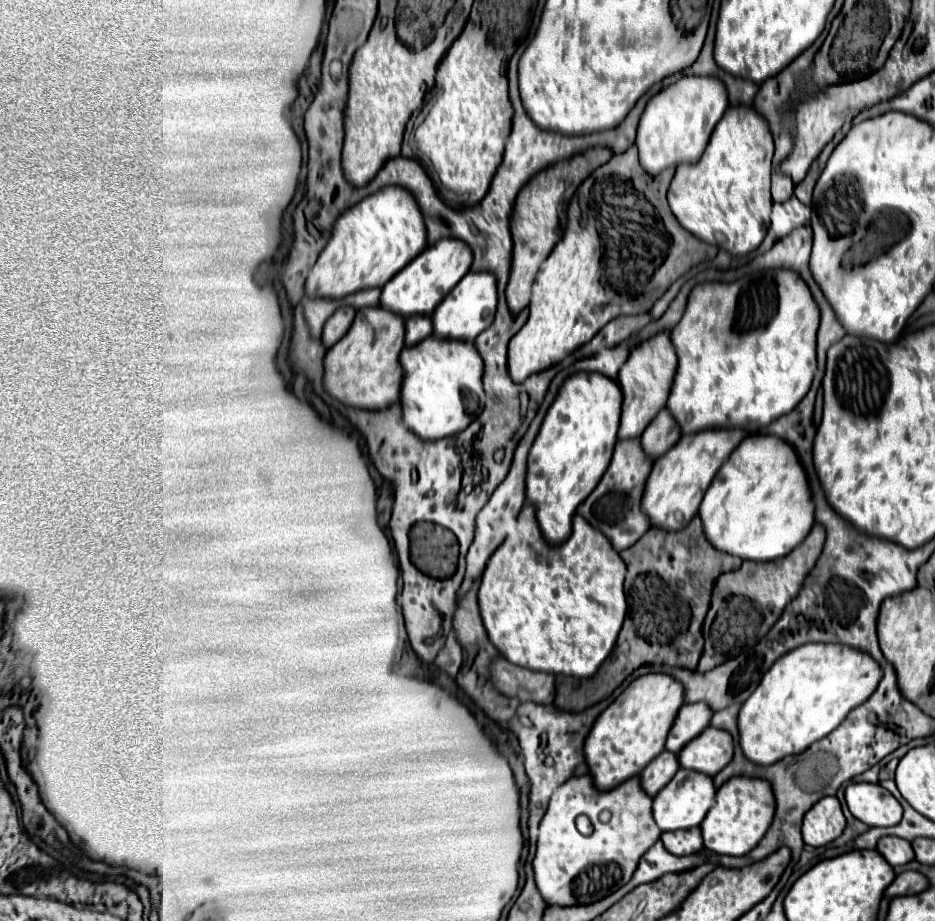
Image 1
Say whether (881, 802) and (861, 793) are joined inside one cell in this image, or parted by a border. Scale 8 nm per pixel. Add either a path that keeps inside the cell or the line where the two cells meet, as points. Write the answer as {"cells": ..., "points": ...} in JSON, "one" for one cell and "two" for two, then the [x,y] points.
{"cells":"one","points":[[871,799]]}

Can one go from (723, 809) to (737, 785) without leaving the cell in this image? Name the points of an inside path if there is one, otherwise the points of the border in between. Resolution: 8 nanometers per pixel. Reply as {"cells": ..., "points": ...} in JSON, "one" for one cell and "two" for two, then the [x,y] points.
{"cells":"one","points":[[721,802],[731,786]]}

